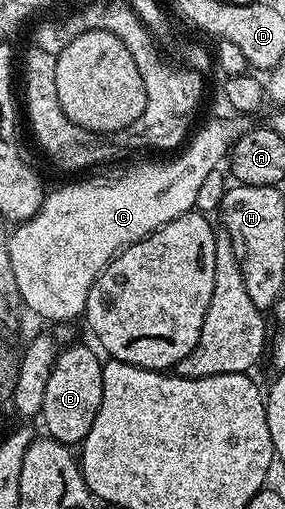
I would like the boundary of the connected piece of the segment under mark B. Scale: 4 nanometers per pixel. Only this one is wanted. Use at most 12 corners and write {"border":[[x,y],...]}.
{"border":[[84,345],[65,346],[50,369],[43,432],[72,447],[91,430],[102,366]]}

